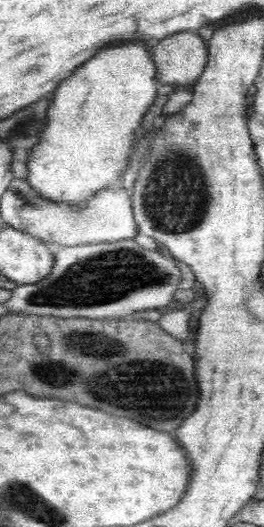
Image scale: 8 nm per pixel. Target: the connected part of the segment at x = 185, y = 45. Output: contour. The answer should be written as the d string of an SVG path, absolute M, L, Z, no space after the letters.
M183 31L148 44L159 86L194 84L208 65L208 44L195 31Z

